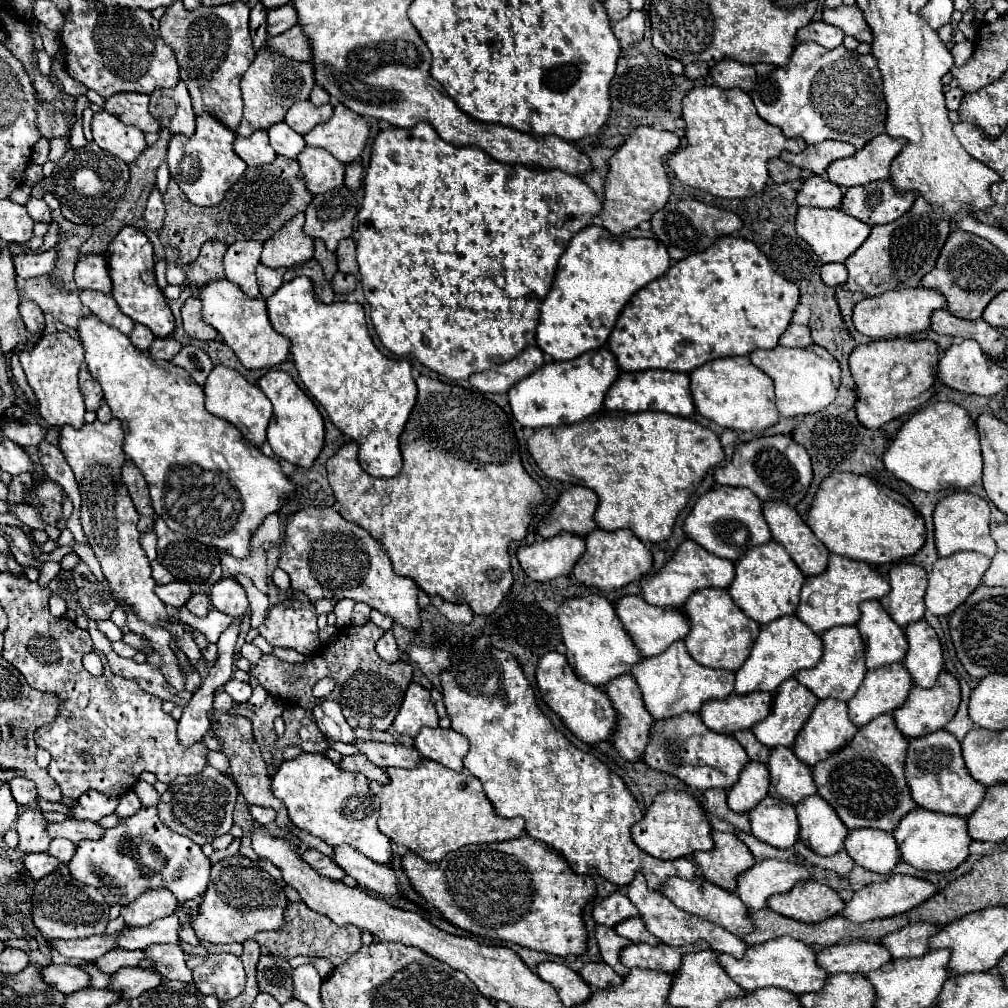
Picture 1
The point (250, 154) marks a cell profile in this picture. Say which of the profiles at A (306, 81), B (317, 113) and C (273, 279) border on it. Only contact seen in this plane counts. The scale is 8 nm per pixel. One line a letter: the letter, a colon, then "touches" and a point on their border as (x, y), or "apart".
A: touches (252, 132)
B: apart
C: apart

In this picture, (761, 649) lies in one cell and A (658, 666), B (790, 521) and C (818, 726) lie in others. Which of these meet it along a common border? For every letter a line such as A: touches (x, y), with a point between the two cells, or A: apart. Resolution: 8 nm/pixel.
A: touches (734, 682)
B: apart
C: apart

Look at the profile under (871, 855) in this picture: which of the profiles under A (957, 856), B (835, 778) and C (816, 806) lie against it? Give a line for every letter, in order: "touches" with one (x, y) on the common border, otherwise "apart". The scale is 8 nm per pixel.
A: touches (897, 845)
B: touches (873, 828)
C: touches (845, 838)

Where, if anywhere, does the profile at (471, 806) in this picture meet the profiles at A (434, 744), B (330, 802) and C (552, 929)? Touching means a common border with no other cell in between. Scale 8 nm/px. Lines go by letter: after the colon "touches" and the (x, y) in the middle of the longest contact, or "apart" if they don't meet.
A: touches (442, 765)
B: touches (378, 815)
C: touches (460, 848)

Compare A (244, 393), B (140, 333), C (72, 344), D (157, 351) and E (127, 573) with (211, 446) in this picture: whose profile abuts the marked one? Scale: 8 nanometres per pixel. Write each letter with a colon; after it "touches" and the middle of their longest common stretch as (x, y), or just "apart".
A: touches (226, 420)
B: touches (135, 346)
C: touches (83, 350)
D: touches (156, 358)
E: touches (123, 434)

